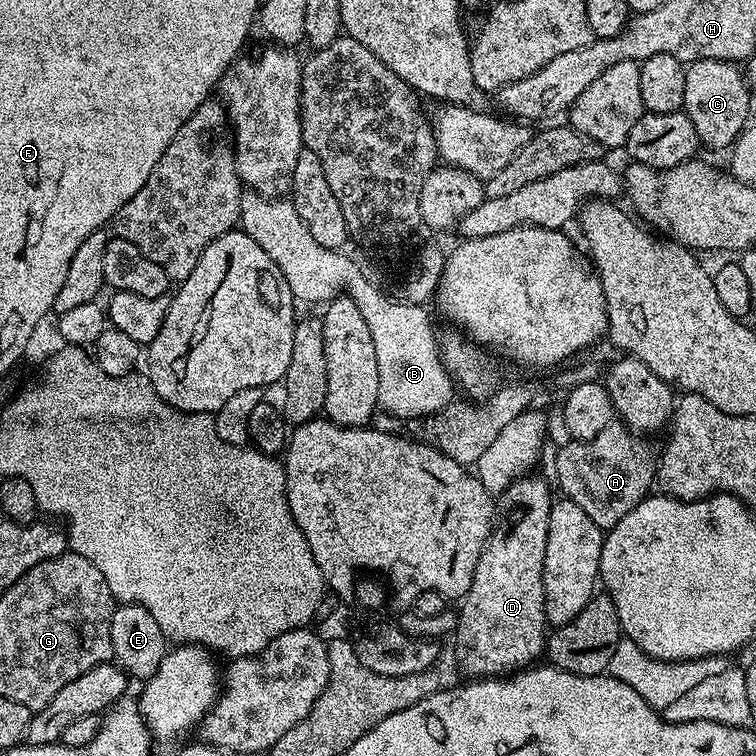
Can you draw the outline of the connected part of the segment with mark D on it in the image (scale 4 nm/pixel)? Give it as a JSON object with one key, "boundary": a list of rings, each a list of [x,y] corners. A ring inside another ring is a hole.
{"boundary":[[[537,474],[515,480],[498,500],[498,523],[494,535],[484,545],[470,582],[470,590],[459,601],[456,640],[456,664],[468,678],[500,678],[535,665],[546,652],[546,625],[544,613],[544,559],[546,538],[550,530],[550,510],[554,495],[548,484]]]}

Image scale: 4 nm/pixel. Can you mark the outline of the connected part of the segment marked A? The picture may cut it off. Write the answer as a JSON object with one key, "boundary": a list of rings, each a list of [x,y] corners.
{"boundary":[[[613,422],[598,434],[598,438],[589,440],[569,439],[568,444],[564,444],[556,452],[556,480],[560,483],[560,488],[567,499],[573,500],[602,530],[613,528],[638,502],[642,502],[650,495],[656,480],[656,469],[658,467],[657,457],[652,456],[652,448],[647,444],[643,435],[637,434],[631,428],[620,422]]]}

